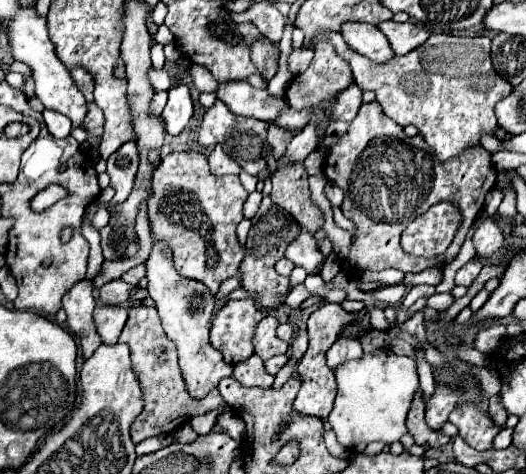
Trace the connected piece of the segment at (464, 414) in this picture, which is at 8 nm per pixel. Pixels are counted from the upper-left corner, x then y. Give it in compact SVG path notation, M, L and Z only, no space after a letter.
M465 403L463 407L455 409L451 413L451 423L459 429L459 437L479 451L491 449L493 435L501 431L501 427L495 427L489 413L477 403Z

